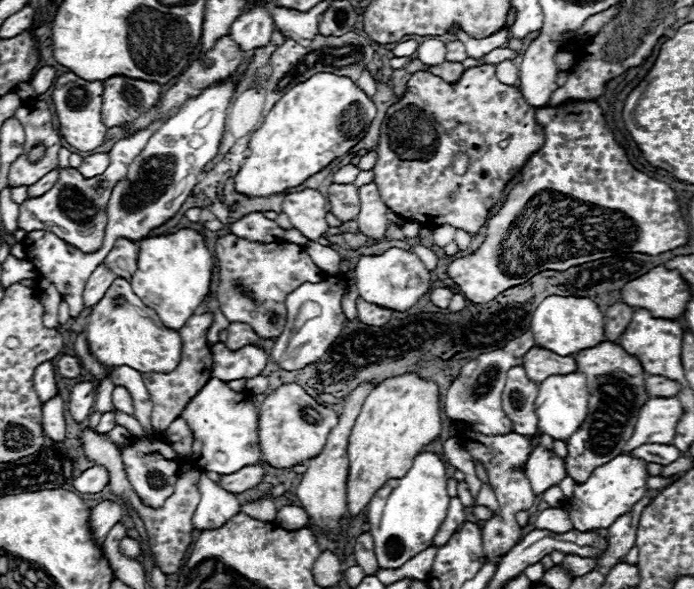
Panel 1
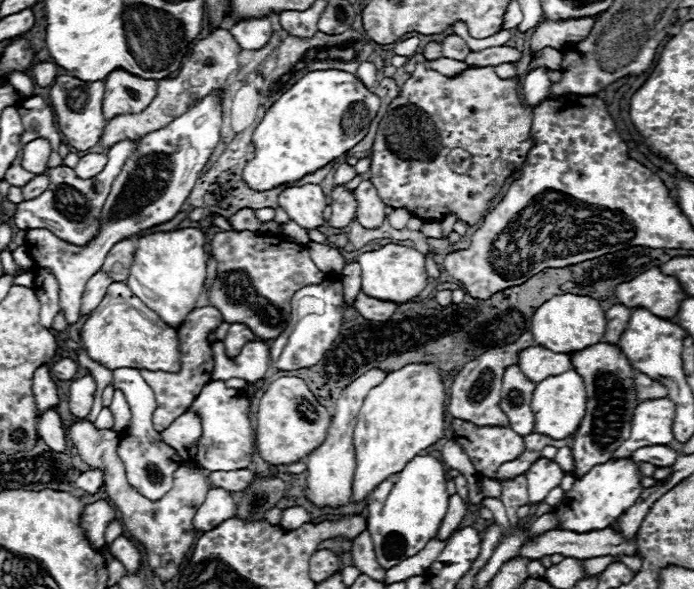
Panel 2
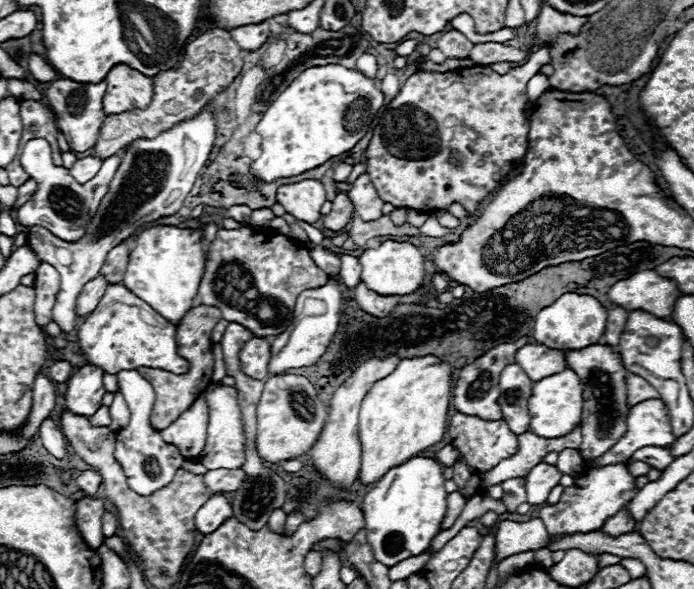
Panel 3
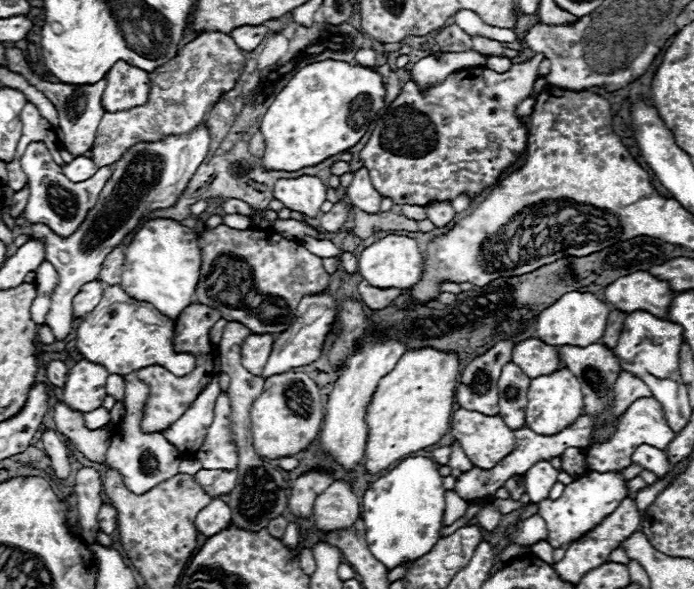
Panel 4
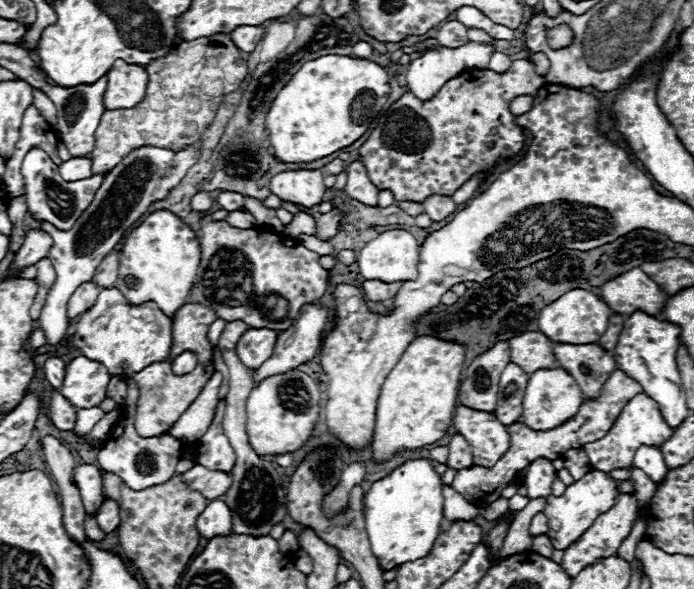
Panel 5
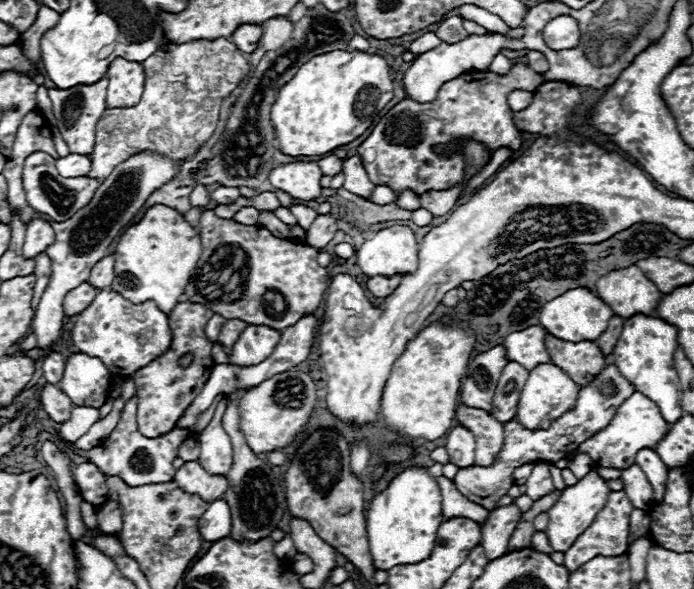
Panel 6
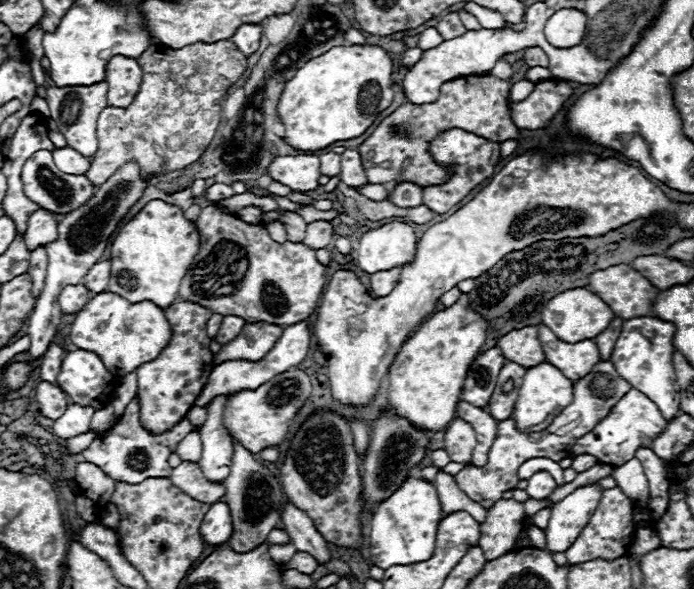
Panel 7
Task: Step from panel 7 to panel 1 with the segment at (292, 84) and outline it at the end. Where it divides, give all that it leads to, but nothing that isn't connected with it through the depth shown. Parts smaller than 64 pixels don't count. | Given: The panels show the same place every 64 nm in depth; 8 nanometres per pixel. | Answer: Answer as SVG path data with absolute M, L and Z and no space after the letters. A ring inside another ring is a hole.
M318 72L290 88L266 114L248 144L248 158L236 174L236 190L246 196L268 196L300 186L306 178L346 154L364 136L376 116L376 104L348 76Z

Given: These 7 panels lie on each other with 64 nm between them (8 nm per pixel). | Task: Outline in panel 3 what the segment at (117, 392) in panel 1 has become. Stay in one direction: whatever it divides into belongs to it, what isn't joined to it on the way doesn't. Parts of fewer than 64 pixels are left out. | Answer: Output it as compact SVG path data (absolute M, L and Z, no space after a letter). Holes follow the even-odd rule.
M120 392L114 394L114 402L112 402L112 406L110 406L110 418L112 418L110 428L112 428L114 432L120 430L120 428L124 428L124 426L128 424L130 412L128 412L128 406L126 406L126 402L124 402L124 398L122 398Z

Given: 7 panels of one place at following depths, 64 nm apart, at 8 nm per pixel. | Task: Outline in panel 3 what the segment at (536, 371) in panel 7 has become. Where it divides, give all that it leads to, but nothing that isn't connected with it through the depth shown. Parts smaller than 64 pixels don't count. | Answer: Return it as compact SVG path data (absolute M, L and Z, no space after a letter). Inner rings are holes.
M568 368L534 382L530 396L530 430L544 438L558 438L562 434L572 432L580 424L584 404L582 392L582 380Z

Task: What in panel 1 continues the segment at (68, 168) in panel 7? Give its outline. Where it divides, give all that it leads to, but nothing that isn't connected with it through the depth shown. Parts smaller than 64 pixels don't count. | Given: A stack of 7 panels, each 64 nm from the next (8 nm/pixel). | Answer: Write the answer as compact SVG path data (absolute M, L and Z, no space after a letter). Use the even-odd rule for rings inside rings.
M92 154L86 156L78 168L78 172L82 172L82 176L86 178L94 178L98 174L102 174L110 164L110 156L108 154Z

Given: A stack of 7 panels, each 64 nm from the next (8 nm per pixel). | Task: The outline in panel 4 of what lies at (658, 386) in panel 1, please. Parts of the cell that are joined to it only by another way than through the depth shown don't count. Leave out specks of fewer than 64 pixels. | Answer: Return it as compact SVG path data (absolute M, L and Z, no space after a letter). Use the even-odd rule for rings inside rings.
M622 372L614 384L614 402L610 406L610 414L618 418L634 400L644 398L644 396L650 396L648 386L640 378L628 372Z

